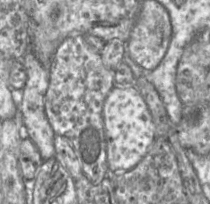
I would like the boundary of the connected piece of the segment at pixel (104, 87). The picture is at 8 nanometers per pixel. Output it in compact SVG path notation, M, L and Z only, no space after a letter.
M83 34L63 39L54 53L45 111L56 133L69 139L82 164L83 174L94 184L109 176L103 105L116 84L114 70L107 68L99 51L87 43Z

